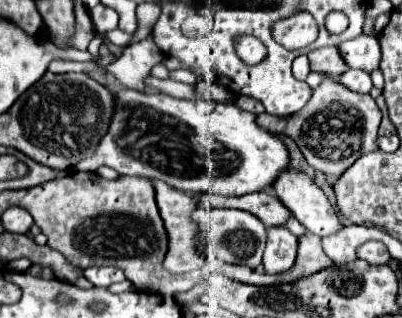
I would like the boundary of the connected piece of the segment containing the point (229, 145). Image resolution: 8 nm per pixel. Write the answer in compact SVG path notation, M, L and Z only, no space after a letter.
M121 89L115 93L111 129L95 155L79 161L75 169L95 173L101 165L113 167L119 175L159 179L189 193L239 197L271 187L275 175L289 165L289 153L273 133L255 123L253 113L237 105Z

